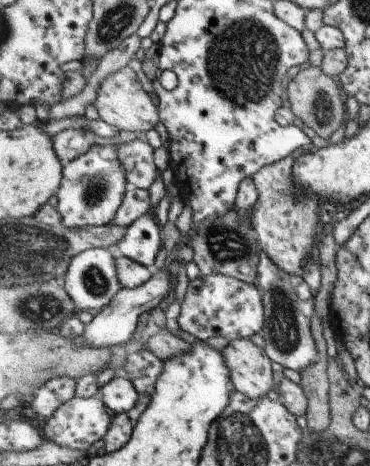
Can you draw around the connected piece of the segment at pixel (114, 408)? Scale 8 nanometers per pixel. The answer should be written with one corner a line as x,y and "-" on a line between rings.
116,377
106,383
101,392
103,402
114,416
132,410
139,401
139,392
130,379

